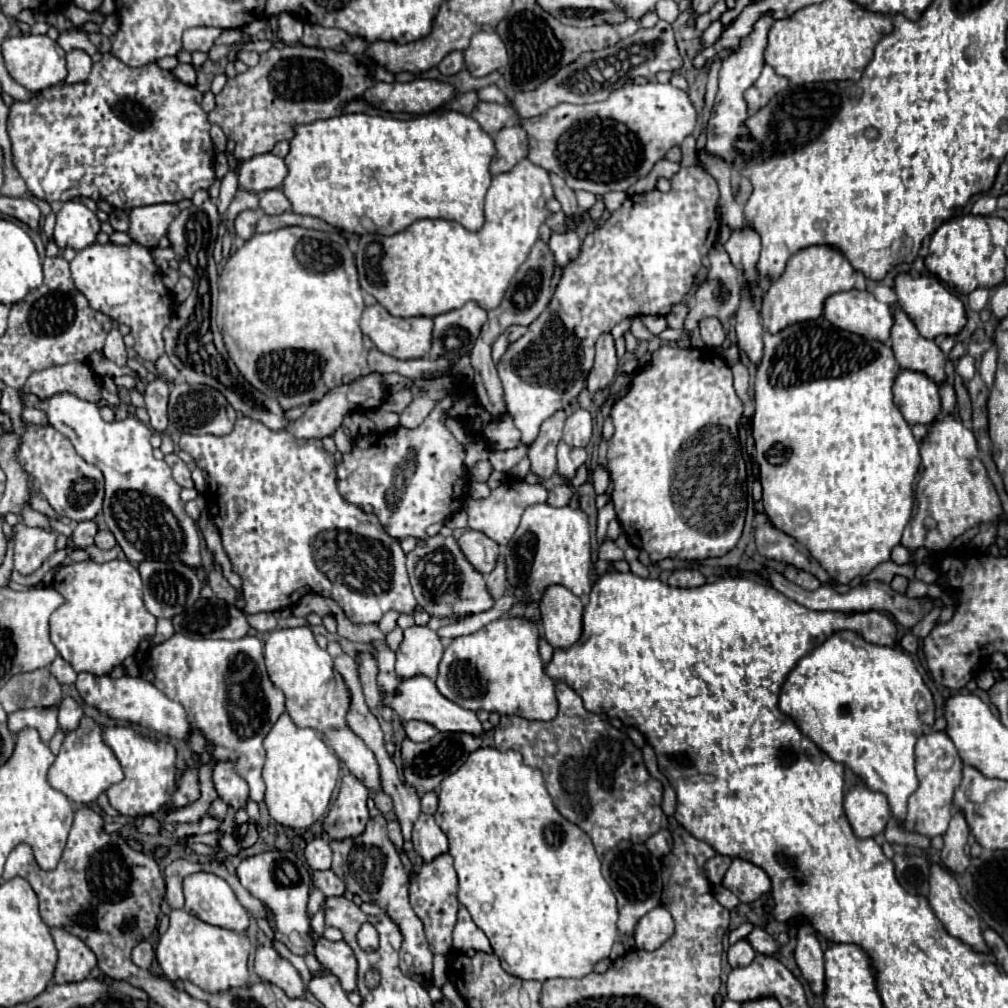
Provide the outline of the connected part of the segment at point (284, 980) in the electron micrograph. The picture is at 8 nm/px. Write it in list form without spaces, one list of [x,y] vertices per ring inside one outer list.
[[[260,945],[254,955],[254,971],[262,981],[278,985],[288,997],[304,997],[304,983],[290,961],[282,959],[272,945]]]

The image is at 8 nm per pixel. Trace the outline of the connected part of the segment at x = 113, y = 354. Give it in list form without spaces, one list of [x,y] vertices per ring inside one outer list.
[[[114,327],[110,333],[108,333],[108,339],[106,339],[106,345],[104,345],[104,355],[114,361],[116,365],[126,365],[126,345],[124,345],[124,335],[118,331],[118,327]]]

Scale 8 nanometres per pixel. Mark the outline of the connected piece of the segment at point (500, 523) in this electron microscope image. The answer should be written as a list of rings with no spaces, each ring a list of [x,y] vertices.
[[[506,481],[500,487],[496,487],[490,493],[490,497],[480,499],[480,501],[468,499],[464,503],[464,509],[468,513],[468,527],[488,535],[498,545],[506,545],[512,539],[512,535],[516,533],[524,509],[530,505],[536,505],[536,503],[544,503],[546,497],[548,497],[548,491],[544,485],[528,485],[526,481]]]

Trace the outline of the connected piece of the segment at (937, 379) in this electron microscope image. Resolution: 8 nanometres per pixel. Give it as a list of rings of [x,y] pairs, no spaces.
[[[892,305],[892,315],[894,327],[890,341],[898,365],[902,369],[922,371],[934,383],[942,383],[946,379],[944,363],[948,357],[942,353],[934,339],[924,339],[918,333],[914,321],[898,305]]]

